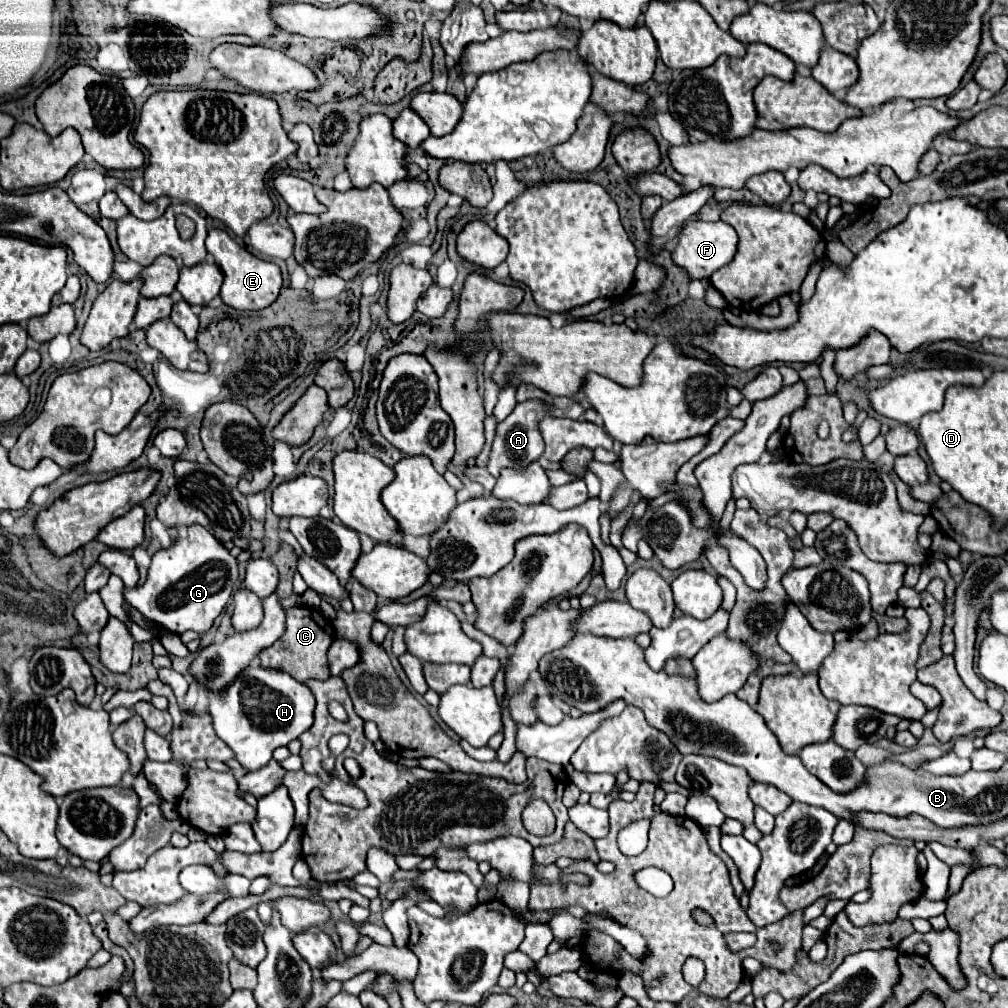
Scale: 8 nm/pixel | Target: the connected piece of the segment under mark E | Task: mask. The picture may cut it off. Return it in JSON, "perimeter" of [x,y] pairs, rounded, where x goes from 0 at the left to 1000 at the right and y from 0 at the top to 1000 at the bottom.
{"perimeter":[[[217,226],[207,228],[203,244],[205,244],[205,250],[211,252],[213,262],[219,266],[219,270],[223,274],[217,294],[225,304],[245,310],[245,308],[261,308],[275,298],[277,288],[279,288],[279,280],[281,280],[279,268],[275,262],[251,254],[241,244],[237,244],[233,238],[229,238],[229,234],[223,228],[217,228]]]}

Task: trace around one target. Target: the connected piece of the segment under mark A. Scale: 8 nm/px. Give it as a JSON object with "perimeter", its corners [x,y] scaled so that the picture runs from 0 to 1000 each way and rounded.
{"perimeter":[[[525,397],[525,399],[517,399],[513,401],[513,405],[493,423],[491,429],[491,437],[489,437],[489,444],[487,444],[487,452],[483,458],[483,466],[493,474],[495,468],[499,464],[509,464],[509,466],[519,466],[521,462],[525,462],[529,456],[533,456],[539,446],[541,446],[541,438],[539,433],[535,429],[535,417],[539,413],[543,413],[541,409],[543,405],[537,399]]]}

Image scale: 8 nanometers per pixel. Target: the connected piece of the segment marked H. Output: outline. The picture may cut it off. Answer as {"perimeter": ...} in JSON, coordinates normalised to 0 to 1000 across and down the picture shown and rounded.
{"perimeter":[[[249,661],[235,671],[235,675],[223,685],[223,690],[211,687],[205,690],[209,696],[207,702],[213,728],[231,744],[233,754],[245,766],[261,762],[269,754],[273,742],[285,740],[311,718],[313,692],[309,685],[281,667],[263,665],[259,661]]]}

